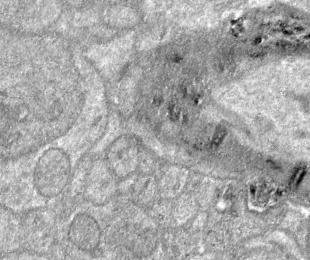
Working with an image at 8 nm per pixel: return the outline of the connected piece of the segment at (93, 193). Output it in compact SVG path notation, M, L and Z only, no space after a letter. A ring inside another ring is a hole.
M95 157L86 177L84 200L102 205L116 196L118 179L104 157Z

